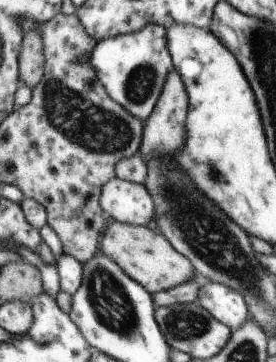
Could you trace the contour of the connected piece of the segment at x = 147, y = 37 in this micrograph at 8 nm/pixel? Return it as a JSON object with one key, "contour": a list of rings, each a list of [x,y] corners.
{"contour":[[[150,23],[132,34],[101,40],[94,47],[90,61],[106,93],[118,105],[122,105],[125,111],[130,111],[142,122],[152,114],[168,79],[168,73],[173,70],[171,56],[166,46],[165,28]]]}

